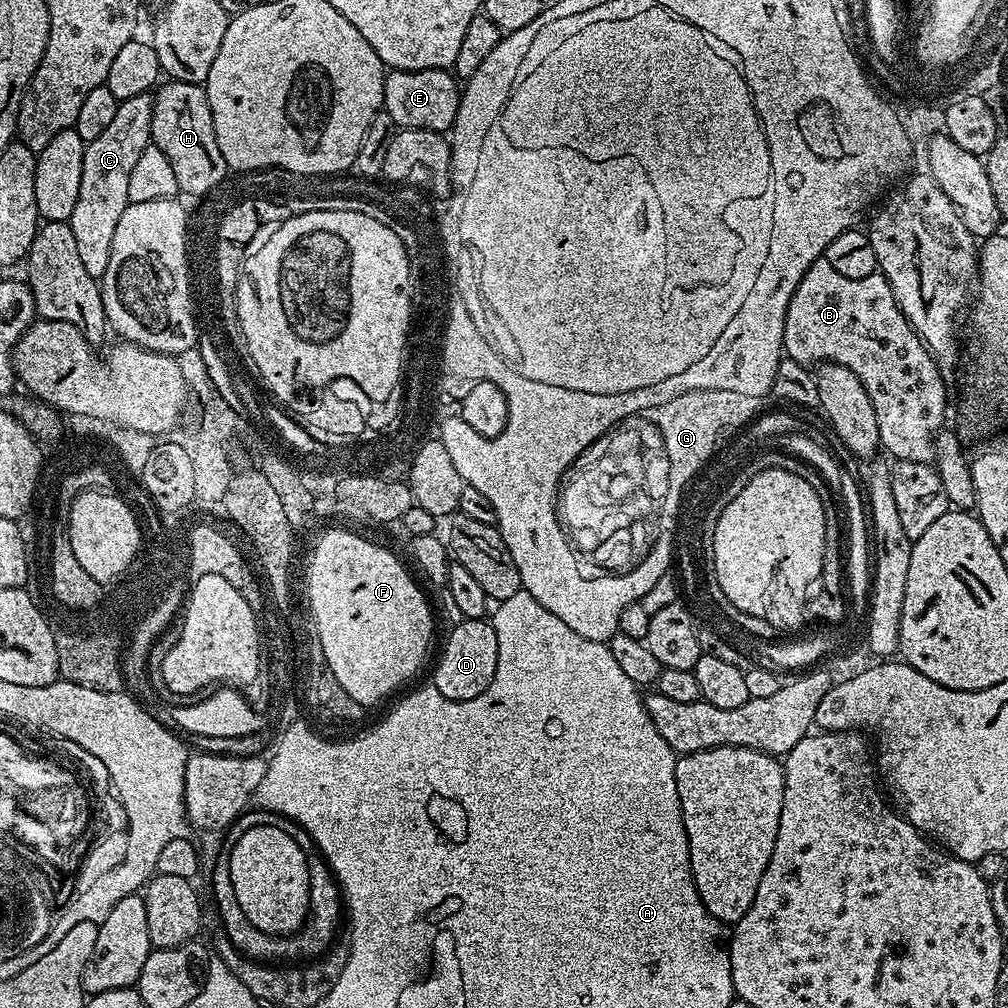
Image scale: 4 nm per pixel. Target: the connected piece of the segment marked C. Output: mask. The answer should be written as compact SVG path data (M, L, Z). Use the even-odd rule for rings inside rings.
M143 92L134 98L117 103L114 118L98 138L87 141L82 158L82 182L78 186L78 202L74 214L67 220L74 232L79 260L89 275L99 278L106 274L110 262L110 246L114 243L114 229L118 218L128 208L130 174L142 150L150 146L152 138L152 96Z

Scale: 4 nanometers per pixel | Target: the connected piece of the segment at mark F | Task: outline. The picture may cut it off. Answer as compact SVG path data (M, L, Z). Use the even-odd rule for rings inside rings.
M333 528L325 533L308 560L310 620L320 632L322 654L336 684L356 704L369 706L386 699L419 670L432 640L432 612L427 598L390 549L367 540L359 531Z

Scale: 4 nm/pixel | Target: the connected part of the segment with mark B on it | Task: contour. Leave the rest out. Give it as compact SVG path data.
M816 260L790 298L784 323L783 355L805 366L827 362L850 370L860 379L866 394L870 394L878 418L881 449L888 451L893 461L933 463L936 435L945 427L944 415L948 412L948 390L940 373L942 368L922 337L912 329L906 314L902 314L894 290L890 290L890 282L879 270L866 278L842 278L828 260Z

